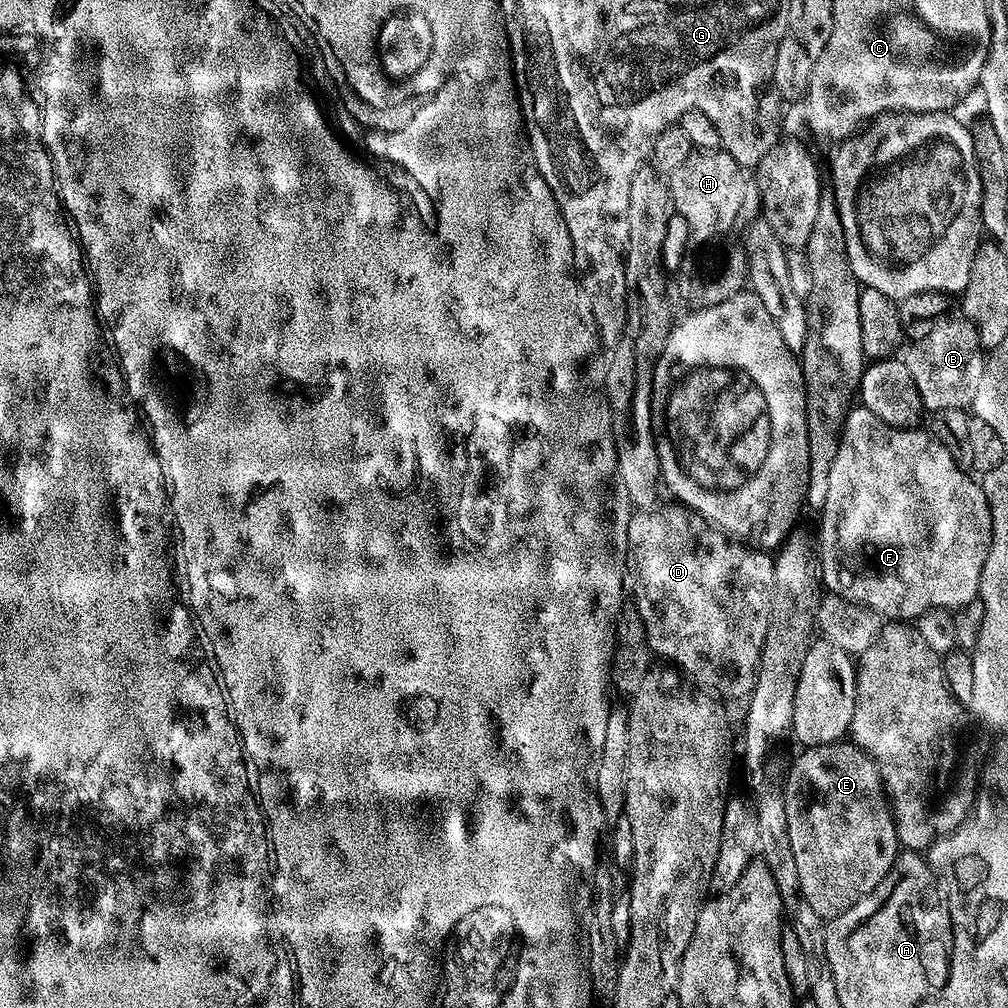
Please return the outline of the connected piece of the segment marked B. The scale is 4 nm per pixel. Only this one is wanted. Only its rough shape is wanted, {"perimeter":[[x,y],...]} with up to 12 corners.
{"perimeter":[[963,315],[935,321],[902,359],[929,413],[967,409],[986,359]]}

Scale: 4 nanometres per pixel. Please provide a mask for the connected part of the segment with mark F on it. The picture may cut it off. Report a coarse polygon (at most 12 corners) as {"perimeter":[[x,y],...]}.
{"perimeter":[[847,410],[831,595],[912,622],[977,599],[991,514],[919,427]]}

